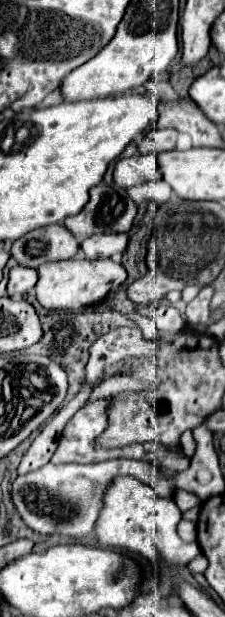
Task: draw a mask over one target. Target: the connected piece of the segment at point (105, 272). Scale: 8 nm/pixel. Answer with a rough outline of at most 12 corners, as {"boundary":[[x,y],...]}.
{"boundary":[[72,258],[38,268],[36,300],[80,310],[126,280],[122,264]]}

